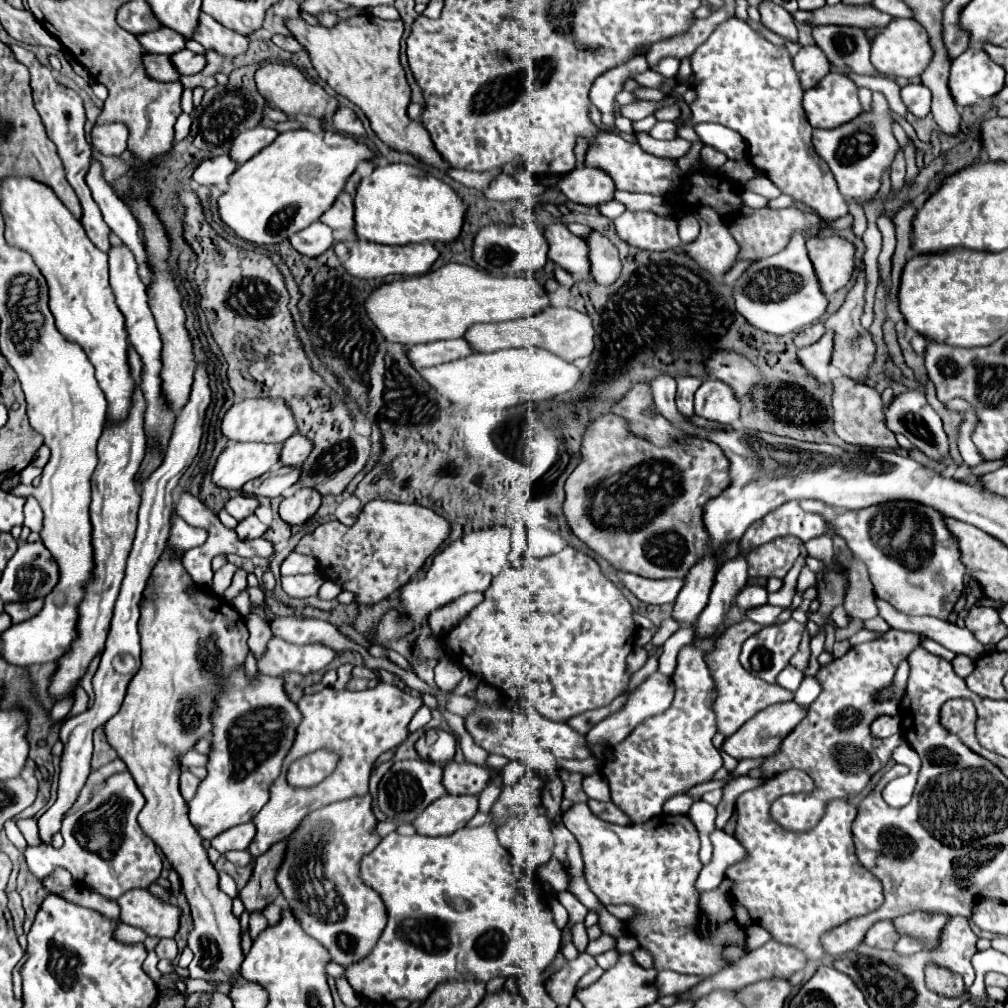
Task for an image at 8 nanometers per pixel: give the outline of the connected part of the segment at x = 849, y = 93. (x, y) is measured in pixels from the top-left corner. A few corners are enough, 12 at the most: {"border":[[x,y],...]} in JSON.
{"border":[[830,72],[804,92],[814,128],[838,128],[864,112],[858,86]]}

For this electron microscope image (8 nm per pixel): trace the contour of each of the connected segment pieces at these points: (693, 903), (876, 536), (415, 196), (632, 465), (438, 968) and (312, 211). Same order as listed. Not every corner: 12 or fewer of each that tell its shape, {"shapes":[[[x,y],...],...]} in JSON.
{"shapes":[[[574,804],[564,822],[604,906],[632,904],[656,970],[712,976],[734,918],[708,938],[698,830],[658,814],[618,826]],[[814,500],[878,598],[948,620],[966,568],[940,512]],[[408,164],[366,176],[358,238],[452,242],[466,202]],[[594,420],[572,532],[616,570],[686,578],[730,484],[710,440]],[[528,770],[492,822],[390,832],[360,860],[388,924],[346,968],[376,1006],[438,984],[542,974],[498,824],[542,804]],[[282,132],[220,196],[244,240],[316,222],[374,152],[332,132]]]}

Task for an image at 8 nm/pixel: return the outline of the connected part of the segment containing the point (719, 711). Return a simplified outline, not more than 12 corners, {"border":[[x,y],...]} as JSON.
{"border":[[740,622],[706,660],[718,688],[718,732],[730,736],[794,694],[752,676],[738,660],[762,626]]}

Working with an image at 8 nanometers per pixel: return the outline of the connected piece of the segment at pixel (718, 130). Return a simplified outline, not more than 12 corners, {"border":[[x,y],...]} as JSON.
{"border":[[696,124],[702,142],[730,160],[746,158],[738,132],[722,124]]}

